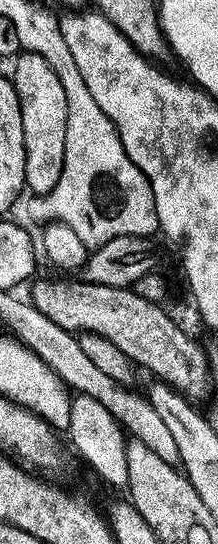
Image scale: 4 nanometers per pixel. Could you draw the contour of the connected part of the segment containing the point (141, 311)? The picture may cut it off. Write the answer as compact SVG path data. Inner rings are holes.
M57 276L61 278L41 278L38 277L32 283L33 291L27 294L28 301L33 304L39 312L47 316L48 320L53 320L59 327L70 330L72 332L84 332L87 334L98 334L107 340L111 340L111 344L115 344L115 348L119 348L119 352L123 352L130 360L134 367L140 368L142 371L148 372L155 366L163 366L163 362L169 362L169 354L197 354L198 348L202 347L202 343L198 339L193 339L167 311L165 306L145 300L136 294L133 289L125 289L123 287L108 287L106 284L87 283L82 280L72 282L72 277Z

